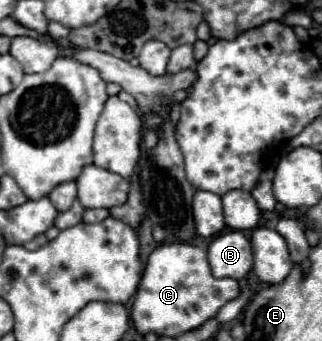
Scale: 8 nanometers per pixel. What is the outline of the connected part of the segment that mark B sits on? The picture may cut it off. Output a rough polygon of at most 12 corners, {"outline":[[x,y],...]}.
{"outline":[[239,230],[209,244],[215,278],[241,280],[253,268],[251,244]]}

